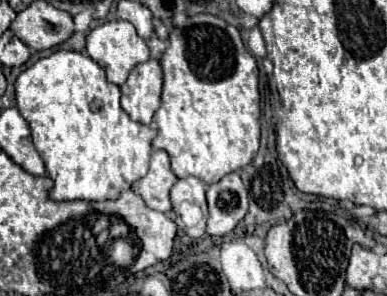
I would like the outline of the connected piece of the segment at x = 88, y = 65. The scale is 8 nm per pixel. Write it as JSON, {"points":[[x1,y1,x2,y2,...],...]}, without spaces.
{"points":[[54,51,52,55,38,59,16,79,16,105,30,125,32,143,46,165,46,173,54,181,54,187,50,189,54,201,116,199,122,191,128,191,134,181,146,175,156,131,148,125,134,123,124,113,120,107,120,87,110,83,104,69,100,69,100,65,88,55,76,51]]}

